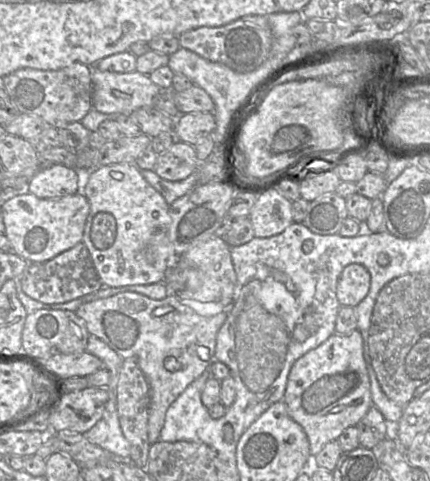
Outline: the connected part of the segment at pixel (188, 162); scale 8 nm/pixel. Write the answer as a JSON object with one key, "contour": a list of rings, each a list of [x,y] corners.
{"contour":[[[175,140],[164,153],[158,154],[155,172],[168,181],[182,181],[199,167],[194,146]]]}

